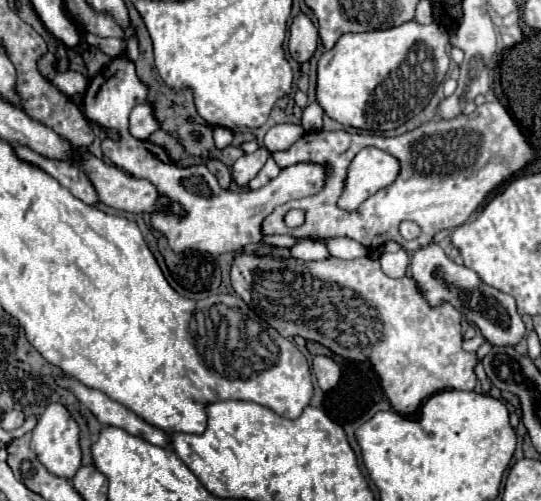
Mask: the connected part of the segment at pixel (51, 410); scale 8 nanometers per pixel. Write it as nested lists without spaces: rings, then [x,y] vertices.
[[[55,402],[55,404],[49,404],[49,408],[45,408],[37,426],[33,428],[31,448],[51,474],[61,478],[71,478],[77,472],[77,468],[81,466],[81,456],[83,456],[79,446],[79,424],[63,404]]]

